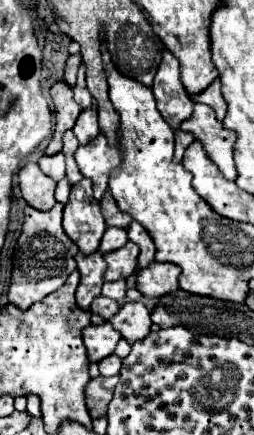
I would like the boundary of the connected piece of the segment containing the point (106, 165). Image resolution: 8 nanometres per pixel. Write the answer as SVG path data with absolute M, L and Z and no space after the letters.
M98 134L86 146L78 146L74 158L80 172L92 180L94 198L100 200L108 190L108 180L112 172L120 166L120 150L112 146L104 134Z

